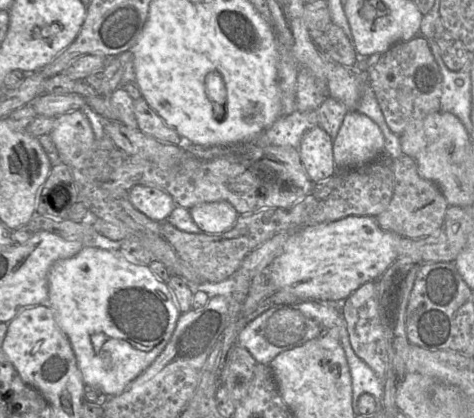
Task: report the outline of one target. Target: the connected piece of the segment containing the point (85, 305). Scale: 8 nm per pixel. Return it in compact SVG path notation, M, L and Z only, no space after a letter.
M86 245L75 256L59 260L52 265L48 274L48 299L46 303L53 310L59 327L70 341L84 384L100 388L108 397L120 394L162 353L181 315L167 283L159 280L148 266L134 263L120 250L101 249L94 245Z

